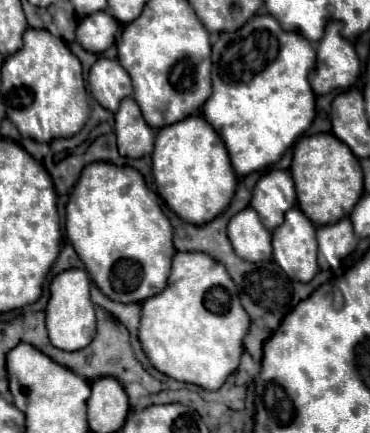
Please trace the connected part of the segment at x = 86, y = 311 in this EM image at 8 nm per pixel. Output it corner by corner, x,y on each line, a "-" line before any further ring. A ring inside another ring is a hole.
69,269
51,281
51,299
47,303
47,331
57,349
79,351
85,349
95,337
95,305
91,303
91,281
87,271

